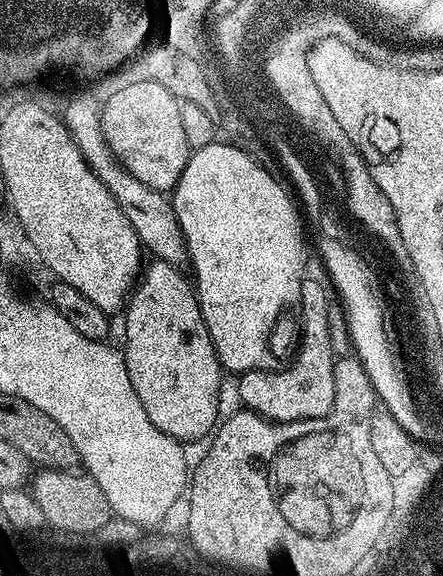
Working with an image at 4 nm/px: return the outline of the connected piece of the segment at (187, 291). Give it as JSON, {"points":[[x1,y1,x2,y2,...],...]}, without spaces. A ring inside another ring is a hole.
{"points":[[155,259,149,260,143,266,140,280,132,290,122,313,122,352,126,371,130,371,130,383,134,383,134,392,138,394,146,415,150,415,150,423,154,423,158,431,170,435,175,441,189,443,188,441,196,441,199,437,207,438,217,426,222,370,214,351,214,343,210,339,210,331,206,331,206,323,202,319,193,282,186,273,184,278,183,272,185,273,183,268]]}

